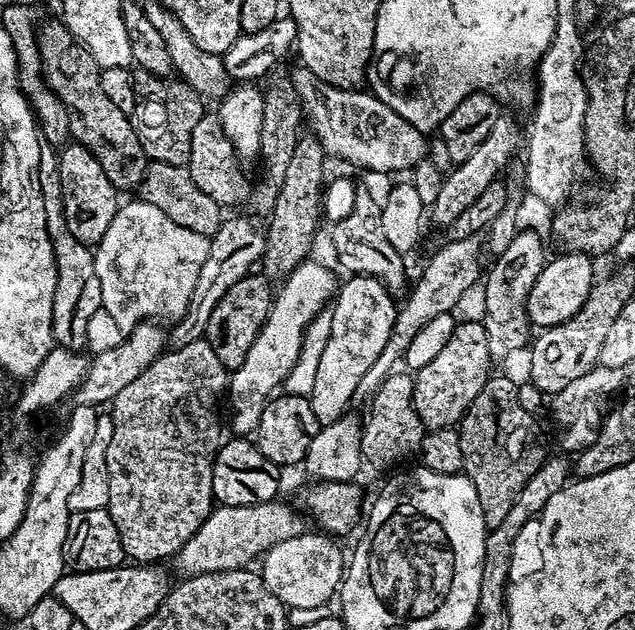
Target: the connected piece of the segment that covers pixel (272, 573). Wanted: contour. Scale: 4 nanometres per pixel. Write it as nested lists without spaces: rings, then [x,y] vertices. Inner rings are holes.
[[[305,531],[294,539],[267,546],[259,562],[258,572],[266,587],[270,587],[270,591],[274,591],[274,595],[278,595],[280,602],[289,610],[312,609],[316,605],[327,606],[328,600],[337,596],[344,576],[345,554],[344,557],[340,554],[340,549],[332,542],[335,540],[331,536],[320,531],[315,532]]]

